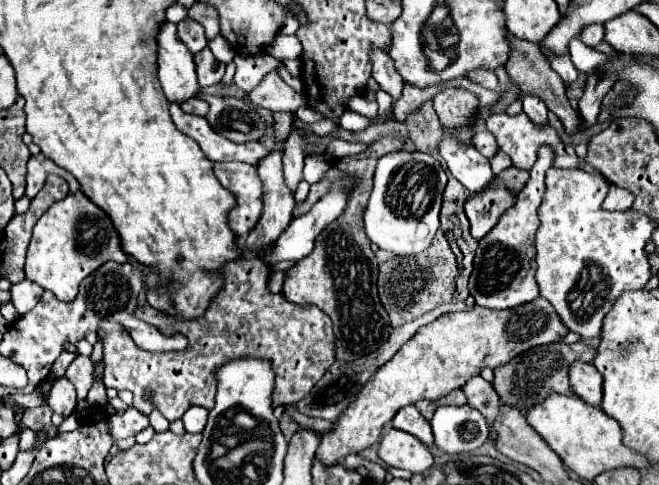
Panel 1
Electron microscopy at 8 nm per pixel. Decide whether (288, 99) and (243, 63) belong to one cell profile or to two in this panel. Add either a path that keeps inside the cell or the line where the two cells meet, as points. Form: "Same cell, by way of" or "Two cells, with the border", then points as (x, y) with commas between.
Two cells, with the border (246, 94), (250, 90), (253, 90), (260, 83), (260, 80), (262, 80), (262, 78), (268, 72), (271, 72), (272, 70), (276, 69)

